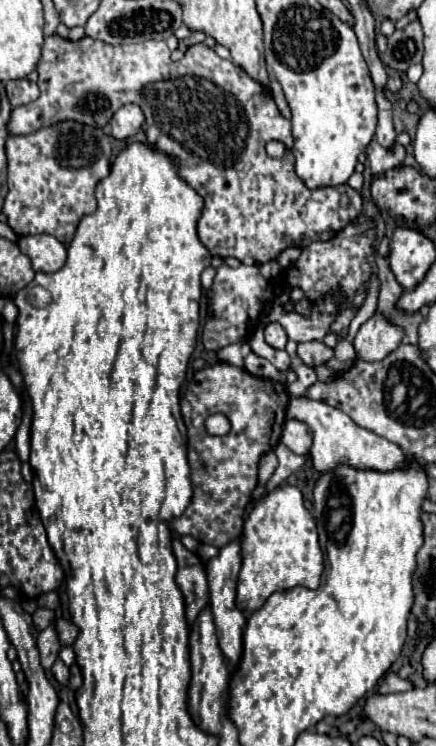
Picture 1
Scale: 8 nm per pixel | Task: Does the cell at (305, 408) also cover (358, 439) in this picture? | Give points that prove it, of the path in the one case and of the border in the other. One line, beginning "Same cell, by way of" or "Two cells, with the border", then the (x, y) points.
Same cell, by way of (320, 414), (327, 422)

